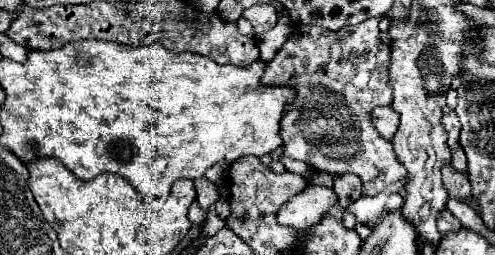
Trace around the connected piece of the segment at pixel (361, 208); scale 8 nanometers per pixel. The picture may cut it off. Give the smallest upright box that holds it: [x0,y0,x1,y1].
[346,179,406,224]

